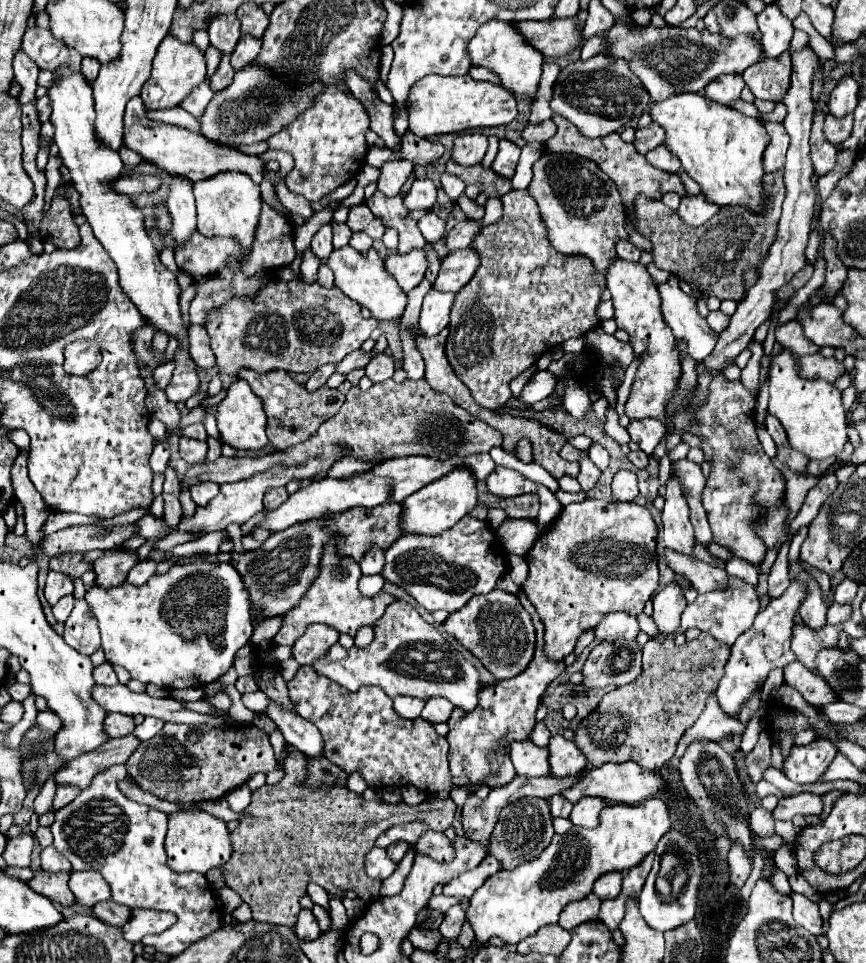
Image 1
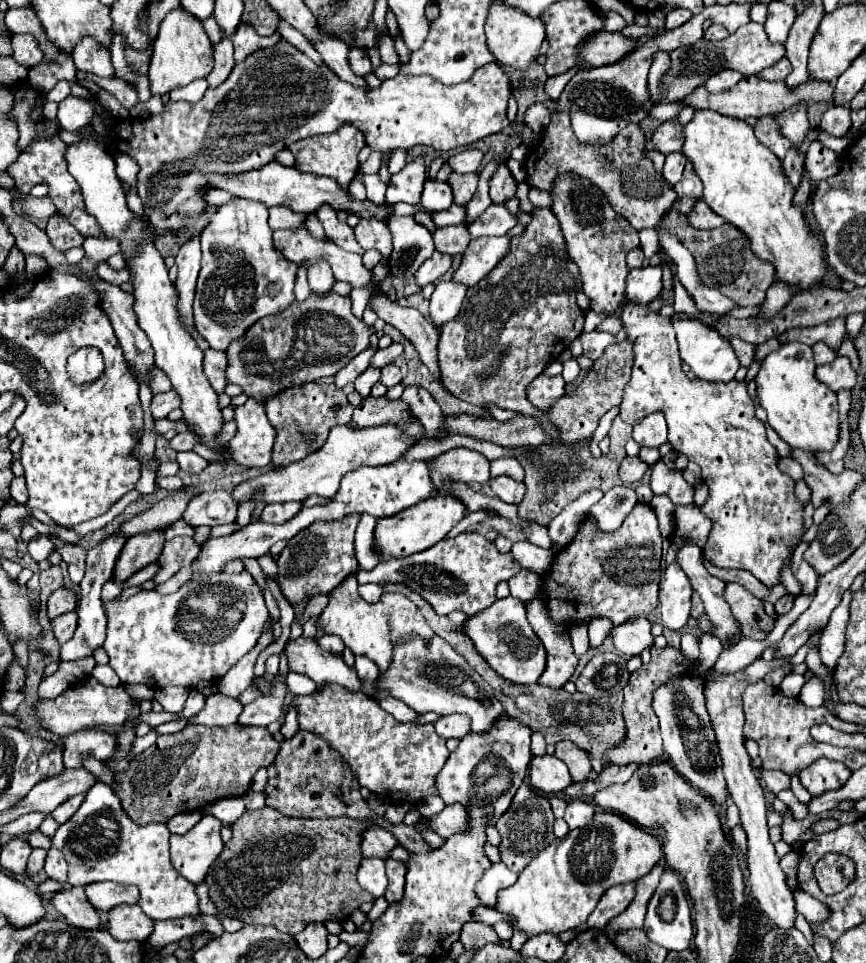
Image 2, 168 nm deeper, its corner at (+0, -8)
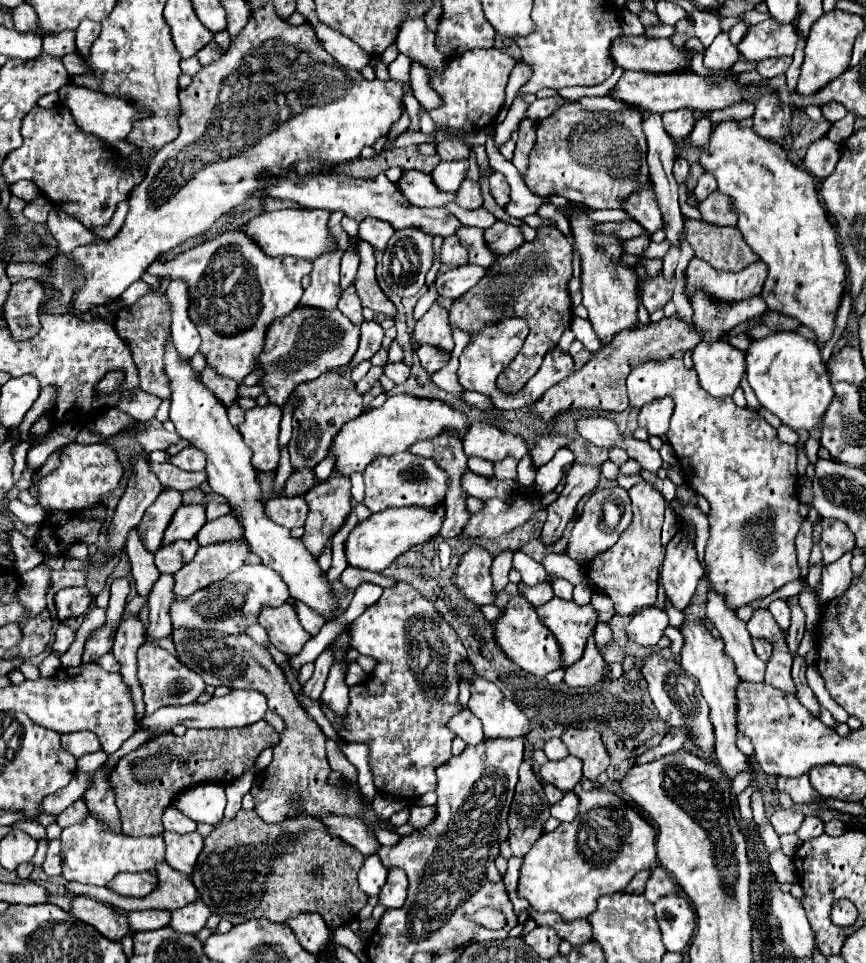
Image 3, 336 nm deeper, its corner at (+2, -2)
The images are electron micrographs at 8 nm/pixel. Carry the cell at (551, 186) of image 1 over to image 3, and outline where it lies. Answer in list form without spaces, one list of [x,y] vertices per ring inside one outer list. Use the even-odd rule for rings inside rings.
[[[574,212],[570,218],[570,226],[572,226],[572,234],[574,234],[574,246],[582,256],[582,304],[588,310],[588,320],[594,326],[594,332],[598,334],[602,346],[610,344],[612,338],[622,332],[622,330],[630,330],[638,326],[638,280],[636,280],[636,272],[632,272],[632,268],[622,266],[620,264],[620,256],[622,256],[622,246],[614,236],[604,236],[604,234],[596,234],[594,232],[594,222],[584,214],[584,212]],[[594,242],[604,244],[604,252],[594,248]]]

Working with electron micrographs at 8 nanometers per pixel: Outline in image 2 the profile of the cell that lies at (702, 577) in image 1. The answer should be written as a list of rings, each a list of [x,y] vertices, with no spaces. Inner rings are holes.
[[[726,582],[724,600],[728,602],[734,618],[742,626],[742,636],[752,640],[764,640],[774,628],[774,620],[766,614],[762,600],[752,596],[744,586],[736,582]]]

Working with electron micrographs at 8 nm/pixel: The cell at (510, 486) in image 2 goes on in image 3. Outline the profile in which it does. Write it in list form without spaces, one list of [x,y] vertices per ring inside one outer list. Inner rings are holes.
[[[508,456],[500,462],[494,462],[494,476],[498,480],[514,480],[516,478],[516,466],[518,466],[518,460]]]

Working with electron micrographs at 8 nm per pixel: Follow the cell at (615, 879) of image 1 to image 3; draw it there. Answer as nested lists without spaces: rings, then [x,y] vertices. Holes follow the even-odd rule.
[[[644,870],[644,872],[638,872],[632,882],[628,884],[626,892],[632,892],[632,894],[642,894],[644,892],[644,886],[646,886],[646,880],[650,878],[650,870]]]

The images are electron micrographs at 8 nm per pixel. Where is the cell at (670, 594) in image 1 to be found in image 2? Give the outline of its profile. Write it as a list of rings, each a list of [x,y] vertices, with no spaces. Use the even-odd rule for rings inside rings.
[[[672,562],[660,580],[660,622],[670,630],[680,630],[690,618],[692,586],[682,568]]]

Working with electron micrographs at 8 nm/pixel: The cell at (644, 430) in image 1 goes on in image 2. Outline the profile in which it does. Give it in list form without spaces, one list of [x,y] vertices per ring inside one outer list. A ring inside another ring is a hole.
[[[658,412],[646,416],[642,422],[638,422],[638,426],[634,426],[632,438],[640,446],[658,448],[660,444],[666,442],[666,420]]]

